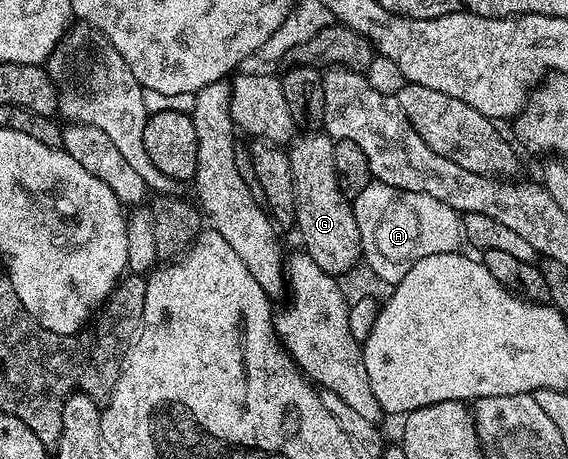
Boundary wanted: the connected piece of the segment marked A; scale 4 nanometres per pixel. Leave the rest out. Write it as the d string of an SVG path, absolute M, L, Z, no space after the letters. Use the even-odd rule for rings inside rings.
M369 182L366 190L351 201L354 218L358 222L360 251L363 263L388 286L397 282L422 258L430 254L457 251L462 244L462 216L446 202L410 190L398 190L379 182Z

